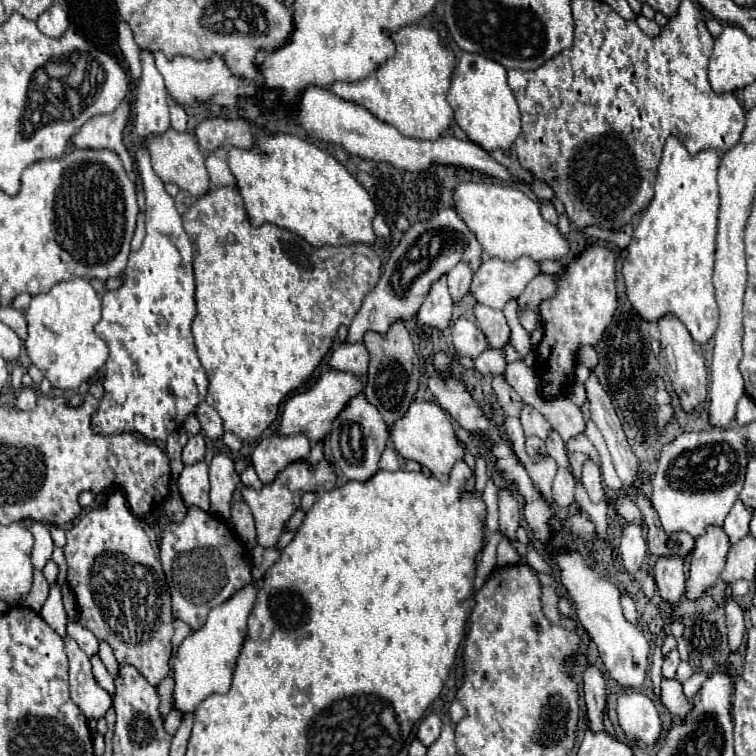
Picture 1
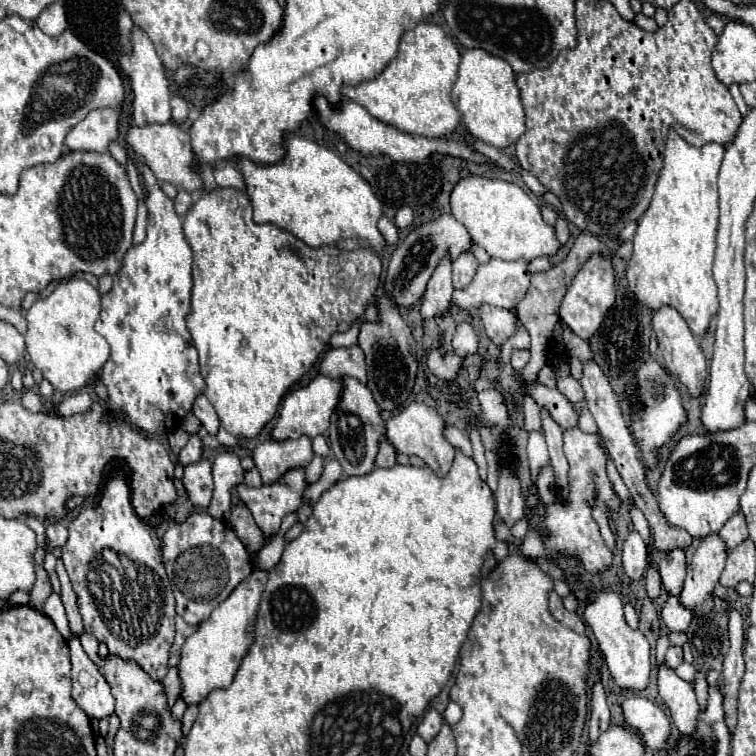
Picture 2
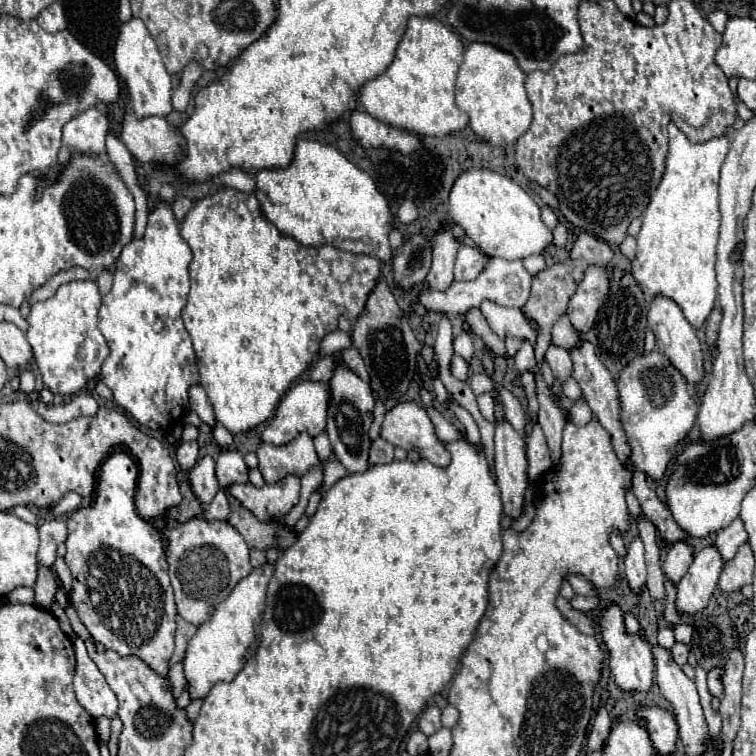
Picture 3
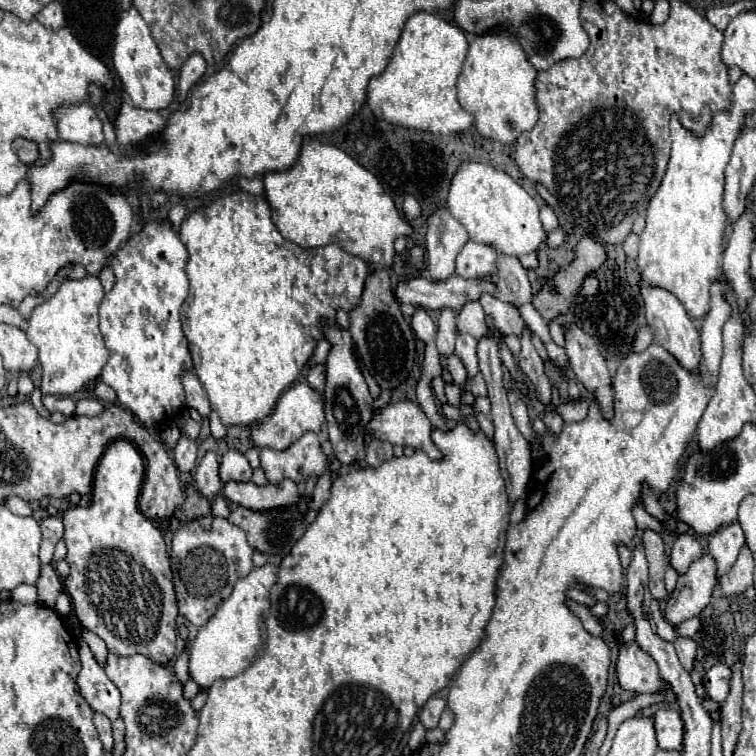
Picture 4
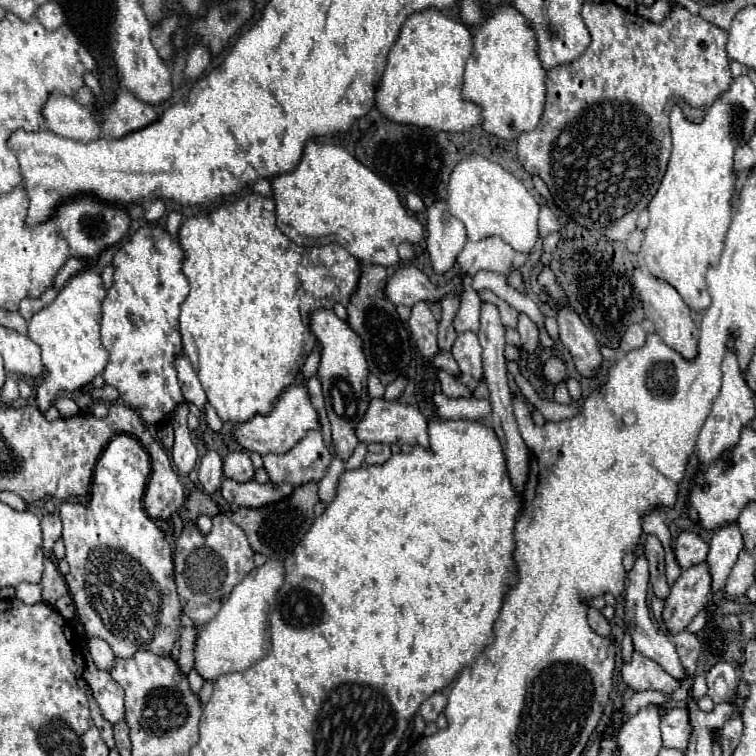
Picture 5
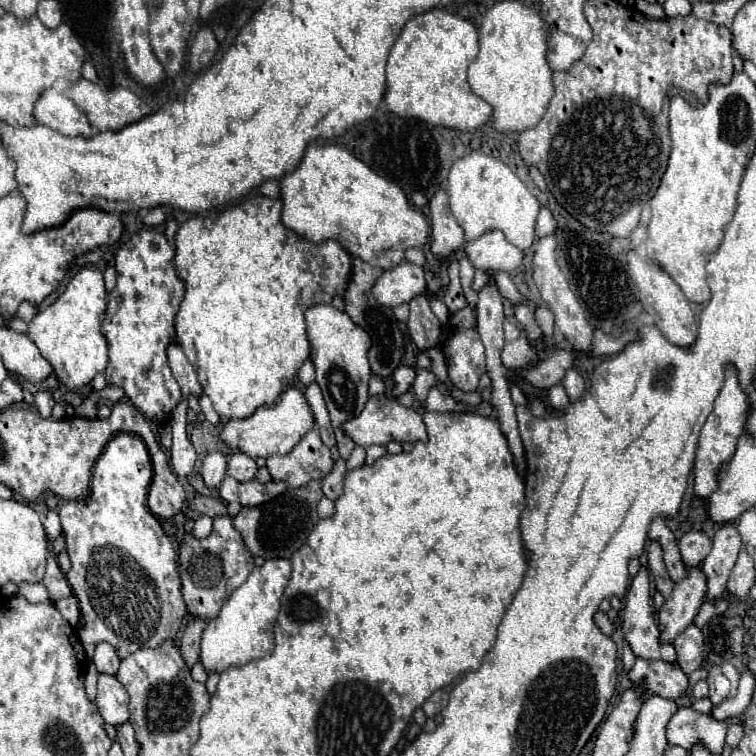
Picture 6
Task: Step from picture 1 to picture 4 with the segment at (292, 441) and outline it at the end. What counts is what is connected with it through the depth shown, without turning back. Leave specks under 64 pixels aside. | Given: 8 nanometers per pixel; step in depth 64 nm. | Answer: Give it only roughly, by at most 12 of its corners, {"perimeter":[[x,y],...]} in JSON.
{"perimeter":[[306,432],[286,450],[260,450],[270,484],[322,476],[320,436]]}

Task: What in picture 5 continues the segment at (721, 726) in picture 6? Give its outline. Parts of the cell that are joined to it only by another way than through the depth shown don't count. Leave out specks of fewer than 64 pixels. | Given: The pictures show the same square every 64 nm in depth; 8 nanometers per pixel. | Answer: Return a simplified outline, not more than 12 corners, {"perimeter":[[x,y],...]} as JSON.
{"perimeter":[[686,708],[664,710],[664,748],[684,752],[692,732]]}

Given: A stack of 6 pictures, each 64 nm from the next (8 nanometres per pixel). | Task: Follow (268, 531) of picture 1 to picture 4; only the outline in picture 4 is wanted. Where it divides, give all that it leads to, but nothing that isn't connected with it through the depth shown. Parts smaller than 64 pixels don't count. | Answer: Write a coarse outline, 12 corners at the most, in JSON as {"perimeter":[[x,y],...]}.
{"perimeter":[[294,480],[256,486],[226,482],[224,496],[244,508],[266,512],[294,506]]}

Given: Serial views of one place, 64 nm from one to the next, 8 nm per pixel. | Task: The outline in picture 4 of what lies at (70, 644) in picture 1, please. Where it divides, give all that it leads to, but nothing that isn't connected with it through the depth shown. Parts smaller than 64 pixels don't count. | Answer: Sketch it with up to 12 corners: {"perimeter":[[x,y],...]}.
{"perimeter":[[78,640],[82,698],[112,722],[120,716],[120,692]]}

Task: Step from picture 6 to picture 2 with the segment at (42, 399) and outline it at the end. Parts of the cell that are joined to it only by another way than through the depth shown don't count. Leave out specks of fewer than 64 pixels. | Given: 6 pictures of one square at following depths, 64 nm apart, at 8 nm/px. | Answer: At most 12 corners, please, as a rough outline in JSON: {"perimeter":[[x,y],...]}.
{"perimeter":[[60,282],[26,314],[26,350],[58,392],[110,356],[100,292]]}

